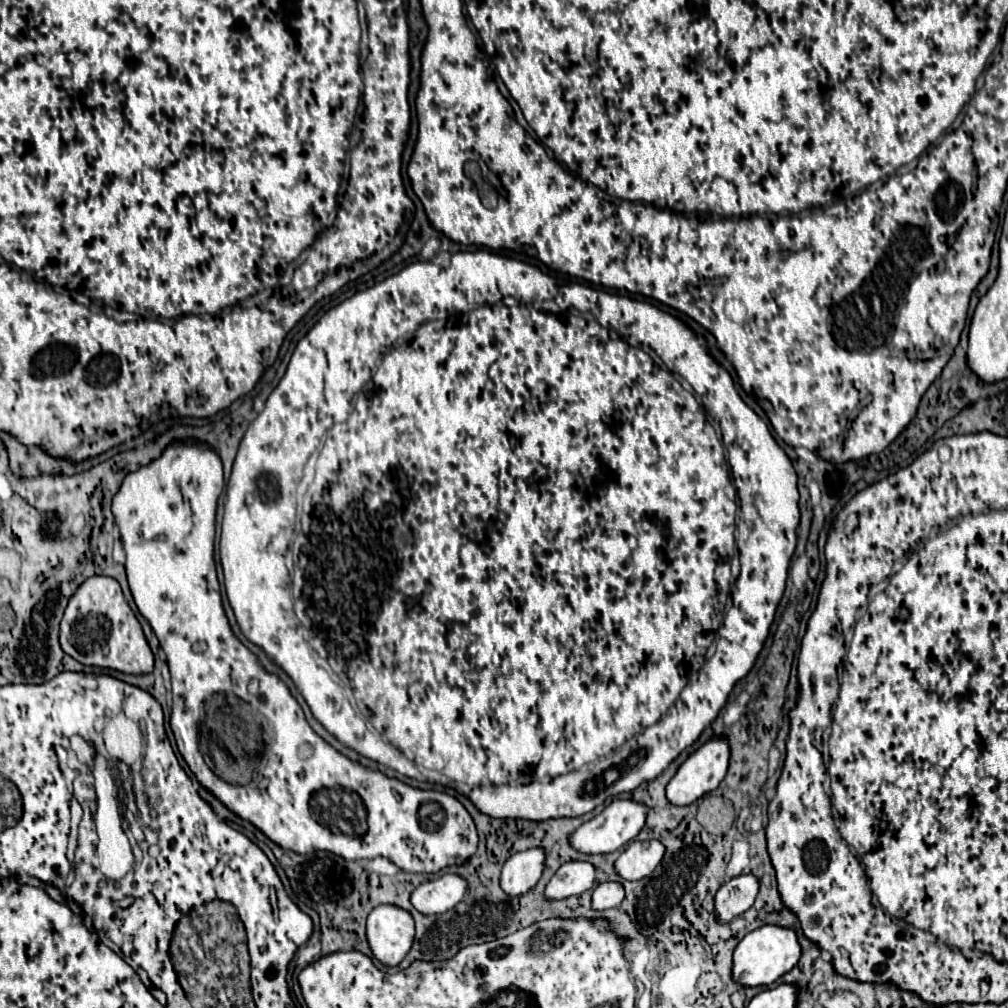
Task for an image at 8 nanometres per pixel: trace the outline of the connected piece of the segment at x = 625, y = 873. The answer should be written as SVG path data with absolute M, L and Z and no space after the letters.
M632 841L614 863L618 877L626 881L640 881L650 875L664 857L664 845L660 841Z

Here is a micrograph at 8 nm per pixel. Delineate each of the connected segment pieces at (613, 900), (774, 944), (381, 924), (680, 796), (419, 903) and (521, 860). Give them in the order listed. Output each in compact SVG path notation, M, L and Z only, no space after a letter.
M602 881L592 893L592 909L594 911L612 909L612 907L618 907L622 903L622 899L624 899L624 889L620 883Z
M764 925L752 933L748 933L738 947L734 949L734 965L732 977L742 987L760 987L772 985L784 973L788 973L800 959L800 945L796 933L792 929L784 929L778 925Z
M380 905L368 915L366 937L374 957L386 967L396 967L414 941L412 915L394 905Z
M710 739L690 755L666 785L666 797L672 805L690 805L714 791L728 771L730 747L724 739Z
M442 875L440 879L420 883L410 897L416 911L424 915L438 915L452 909L466 891L466 881L458 875Z
M528 849L522 853L512 855L500 877L500 887L510 897L518 897L528 893L540 879L544 871L544 851L542 849Z

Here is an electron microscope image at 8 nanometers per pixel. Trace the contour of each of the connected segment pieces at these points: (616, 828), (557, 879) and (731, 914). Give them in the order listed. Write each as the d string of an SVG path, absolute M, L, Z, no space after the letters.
M614 799L600 815L592 817L590 821L586 821L584 825L580 825L572 837L568 839L568 843L572 845L572 849L580 851L580 853L612 853L616 849L620 849L622 845L626 845L628 841L632 841L640 829L644 827L646 821L646 813L648 809L636 801L626 801L626 799Z
M570 861L564 863L554 877L550 879L550 883L544 889L544 899L546 901L558 901L564 897L572 897L572 895L580 895L588 889L594 887L596 881L596 869L594 865L586 863L586 861Z
M738 875L726 881L716 897L714 897L714 911L718 923L730 923L734 917L748 911L758 893L758 879L752 875Z

